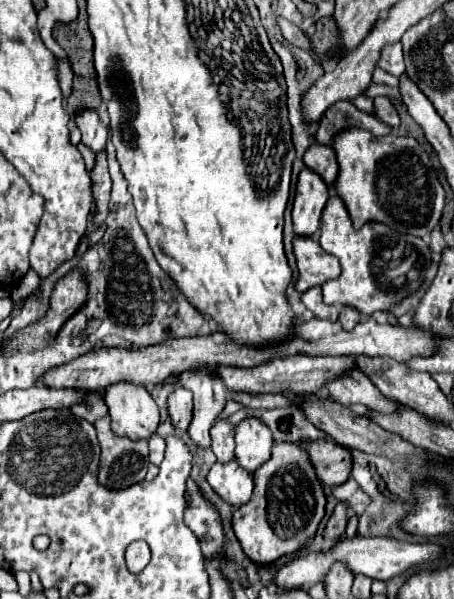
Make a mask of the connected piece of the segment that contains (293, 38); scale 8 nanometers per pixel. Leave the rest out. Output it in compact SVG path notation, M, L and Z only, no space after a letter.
M278 19L278 27L282 31L282 35L286 37L286 41L290 41L292 45L296 47L302 47L302 49L308 49L310 47L310 41L306 41L306 35L288 19Z

